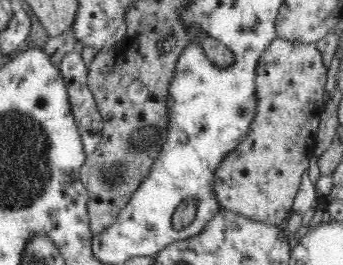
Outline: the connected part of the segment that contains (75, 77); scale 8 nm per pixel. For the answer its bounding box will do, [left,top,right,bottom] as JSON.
[58,51,103,153]

